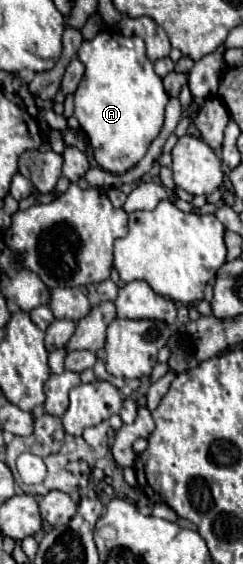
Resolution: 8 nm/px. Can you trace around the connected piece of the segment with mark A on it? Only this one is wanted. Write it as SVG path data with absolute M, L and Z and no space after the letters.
M100 31L94 39L82 43L78 59L84 63L86 73L74 93L74 117L88 135L96 163L110 173L124 175L158 137L164 125L168 93L154 73L140 37Z

